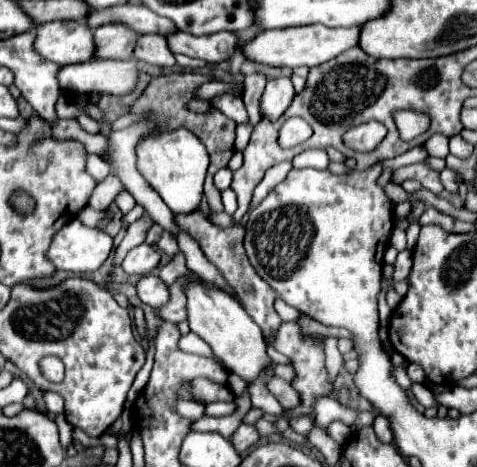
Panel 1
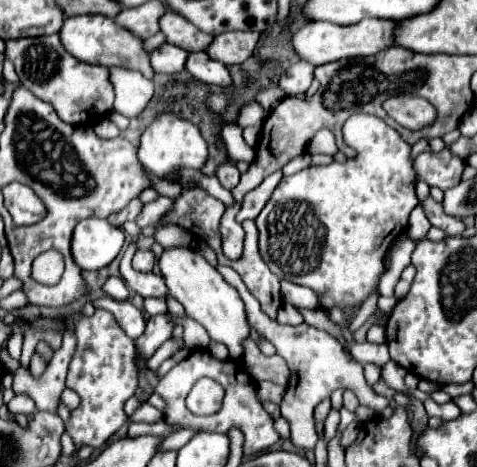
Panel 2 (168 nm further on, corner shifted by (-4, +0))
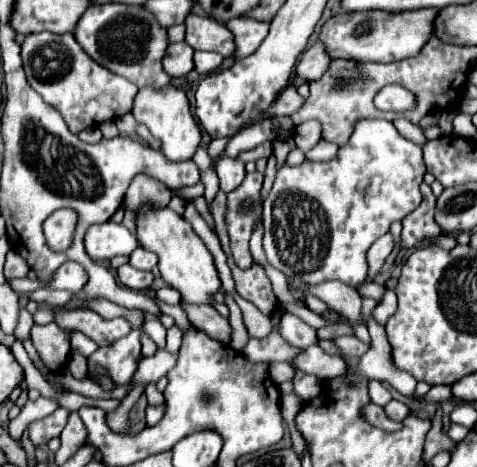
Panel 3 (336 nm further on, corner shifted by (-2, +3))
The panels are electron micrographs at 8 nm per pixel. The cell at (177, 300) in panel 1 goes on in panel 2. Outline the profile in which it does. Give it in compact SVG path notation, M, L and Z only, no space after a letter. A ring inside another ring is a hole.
M160 314L160 316L152 316L146 324L146 330L144 334L134 340L136 344L136 360L148 360L172 334L174 326L170 324L168 316L166 314Z

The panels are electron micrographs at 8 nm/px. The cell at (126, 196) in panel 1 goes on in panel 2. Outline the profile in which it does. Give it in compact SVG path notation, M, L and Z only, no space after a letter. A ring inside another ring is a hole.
M132 238L132 244L128 246L128 250L124 252L122 256L122 262L120 262L120 276L124 278L124 282L128 284L128 288L132 288L134 292L138 292L142 298L150 298L150 296L164 296L168 294L168 288L164 284L164 278L160 274L154 274L154 272L136 272L132 268L132 256L136 252L134 248L134 242L138 238Z

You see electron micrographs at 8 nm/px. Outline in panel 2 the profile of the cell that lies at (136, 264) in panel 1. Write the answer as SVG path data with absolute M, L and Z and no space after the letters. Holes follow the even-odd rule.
M138 250L134 254L134 260L132 260L132 266L138 270L138 272L150 272L156 264L156 258L150 250Z

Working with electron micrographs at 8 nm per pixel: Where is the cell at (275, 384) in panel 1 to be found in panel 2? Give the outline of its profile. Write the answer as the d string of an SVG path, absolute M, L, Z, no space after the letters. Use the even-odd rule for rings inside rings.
M248 336L248 340L244 340L244 366L248 370L248 374L252 374L254 380L270 380L274 384L288 384L288 366L284 364L284 360L276 354L272 358L266 358L256 342Z

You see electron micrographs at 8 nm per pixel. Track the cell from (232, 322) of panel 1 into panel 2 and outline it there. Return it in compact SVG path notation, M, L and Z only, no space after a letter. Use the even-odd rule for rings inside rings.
M186 246L166 248L158 260L158 266L166 280L170 296L184 306L186 314L200 322L208 330L212 340L226 344L230 356L242 356L244 354L242 340L248 338L250 326L238 292L222 278L222 274L214 266L210 266L208 260L198 250Z

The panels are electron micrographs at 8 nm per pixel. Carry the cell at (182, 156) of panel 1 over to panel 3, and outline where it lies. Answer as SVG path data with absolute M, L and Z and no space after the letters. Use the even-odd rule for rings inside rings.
M166 85L160 91L140 89L136 99L134 99L132 115L138 123L144 123L150 129L154 139L160 141L160 153L168 161L174 161L174 163L176 161L188 161L196 153L200 139L202 139L200 127L190 113L190 103L188 103L188 97L182 89L176 89L176 87L170 87L170 85Z

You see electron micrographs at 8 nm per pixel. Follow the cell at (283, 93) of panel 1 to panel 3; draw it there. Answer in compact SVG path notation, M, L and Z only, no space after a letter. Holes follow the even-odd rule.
M314 43L310 49L302 53L296 65L296 75L306 81L316 81L318 77L322 77L322 71L326 71L326 61L330 61L330 57L326 57L324 45Z

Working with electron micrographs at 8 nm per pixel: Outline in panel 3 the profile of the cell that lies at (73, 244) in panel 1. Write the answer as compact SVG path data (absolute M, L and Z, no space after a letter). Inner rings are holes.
M106 221L86 231L84 245L90 259L106 261L116 255L130 255L138 247L138 241L122 223Z

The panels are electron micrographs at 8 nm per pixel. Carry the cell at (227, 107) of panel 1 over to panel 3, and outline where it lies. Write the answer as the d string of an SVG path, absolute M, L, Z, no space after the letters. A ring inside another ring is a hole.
M204 51L194 53L194 69L202 75L208 75L210 71L214 71L214 67L220 67L222 61L224 57L218 53L204 53Z

